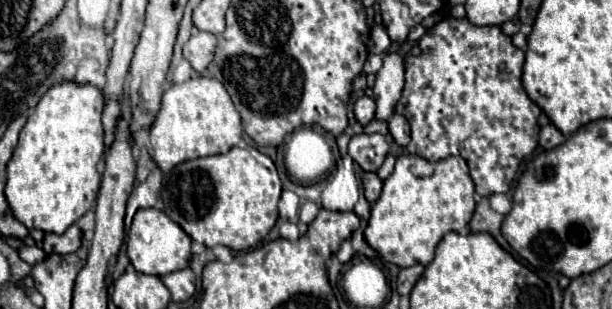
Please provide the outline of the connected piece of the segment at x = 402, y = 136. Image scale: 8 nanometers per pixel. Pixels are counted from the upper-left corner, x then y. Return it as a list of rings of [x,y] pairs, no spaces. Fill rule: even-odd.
[[[392,115],[388,119],[388,125],[390,125],[390,135],[394,137],[394,141],[400,147],[406,147],[410,143],[410,127],[408,127],[408,121],[402,115]]]

